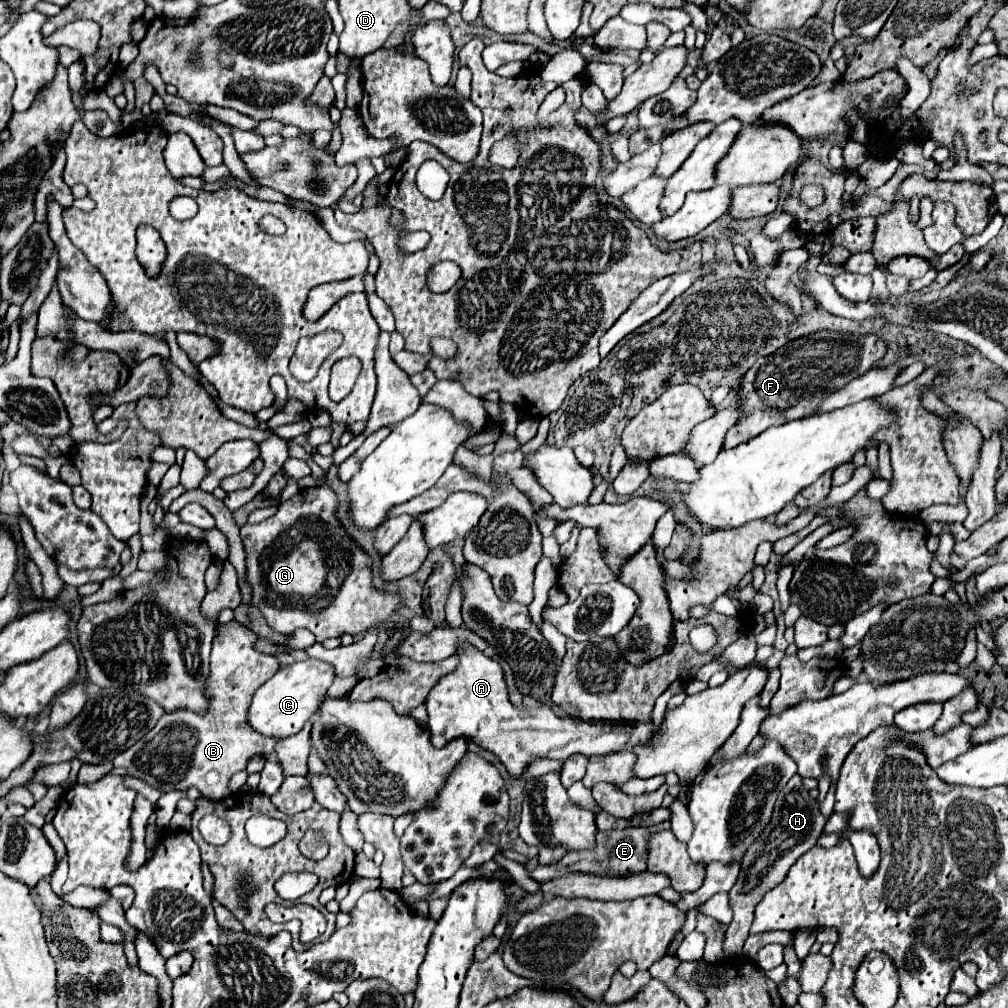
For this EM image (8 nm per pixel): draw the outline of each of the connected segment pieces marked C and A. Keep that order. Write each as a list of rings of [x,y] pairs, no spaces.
[[[309,658],[305,662],[293,662],[291,666],[279,670],[255,692],[247,714],[249,726],[255,732],[269,738],[287,738],[299,732],[299,728],[303,728],[303,724],[317,712],[333,678],[335,678],[333,666],[323,660]]]
[[[469,642],[457,646],[455,654],[459,656],[457,668],[443,676],[425,700],[431,744],[435,748],[443,748],[443,744],[455,738],[473,740],[483,750],[493,752],[503,762],[511,778],[521,778],[535,758],[567,760],[573,754],[601,756],[623,748],[631,750],[635,744],[643,744],[651,738],[653,724],[573,722],[555,716],[547,706],[515,708],[507,696],[503,670],[493,658],[479,652]]]

